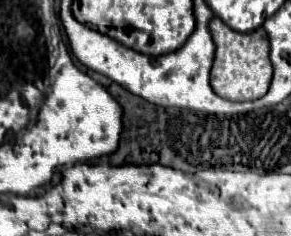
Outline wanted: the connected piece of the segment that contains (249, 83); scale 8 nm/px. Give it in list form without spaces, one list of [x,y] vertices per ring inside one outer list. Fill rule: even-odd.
[[[218,17],[210,21],[210,33],[216,43],[216,57],[210,73],[212,89],[230,101],[254,101],[264,97],[264,93],[270,89],[272,79],[268,33],[264,33],[262,27],[252,33],[238,33],[234,29],[228,29],[228,25],[224,25]]]

